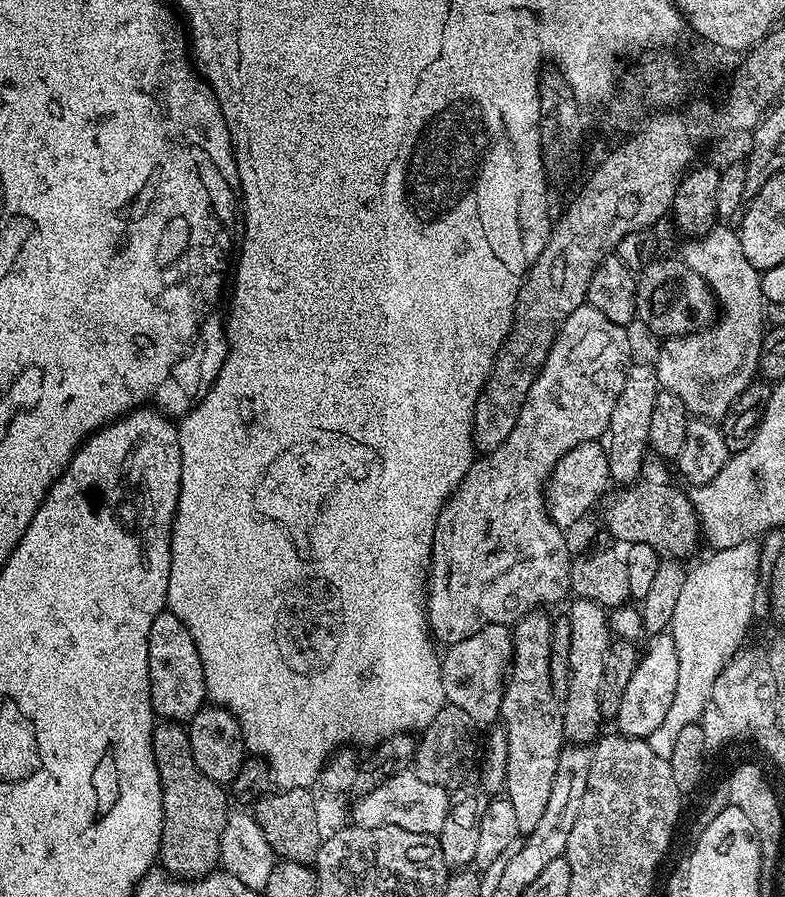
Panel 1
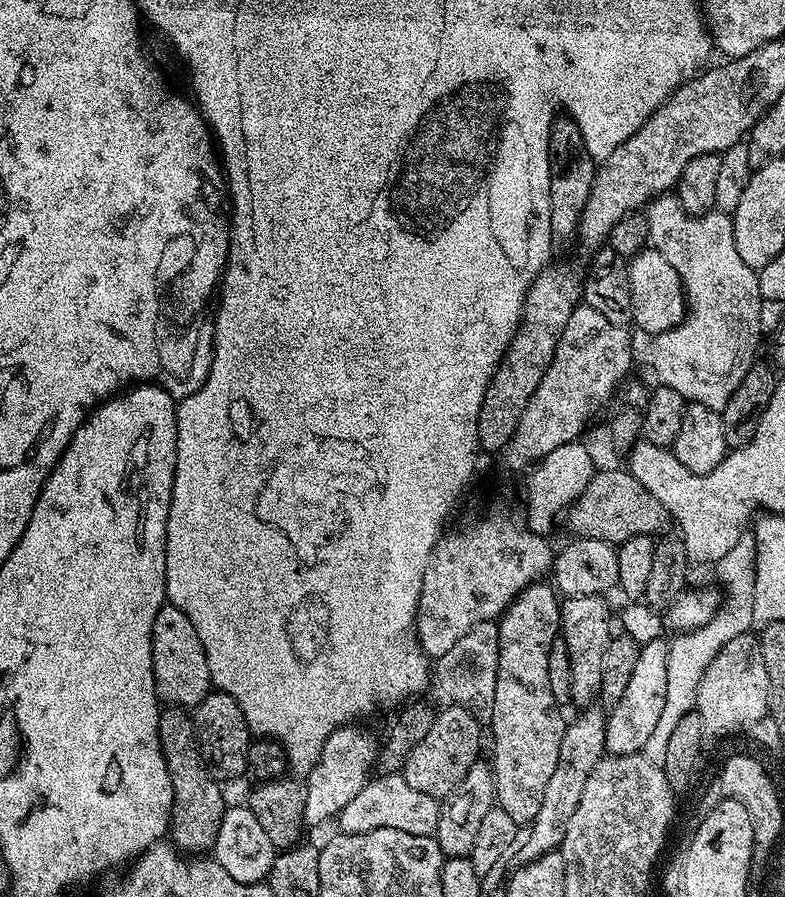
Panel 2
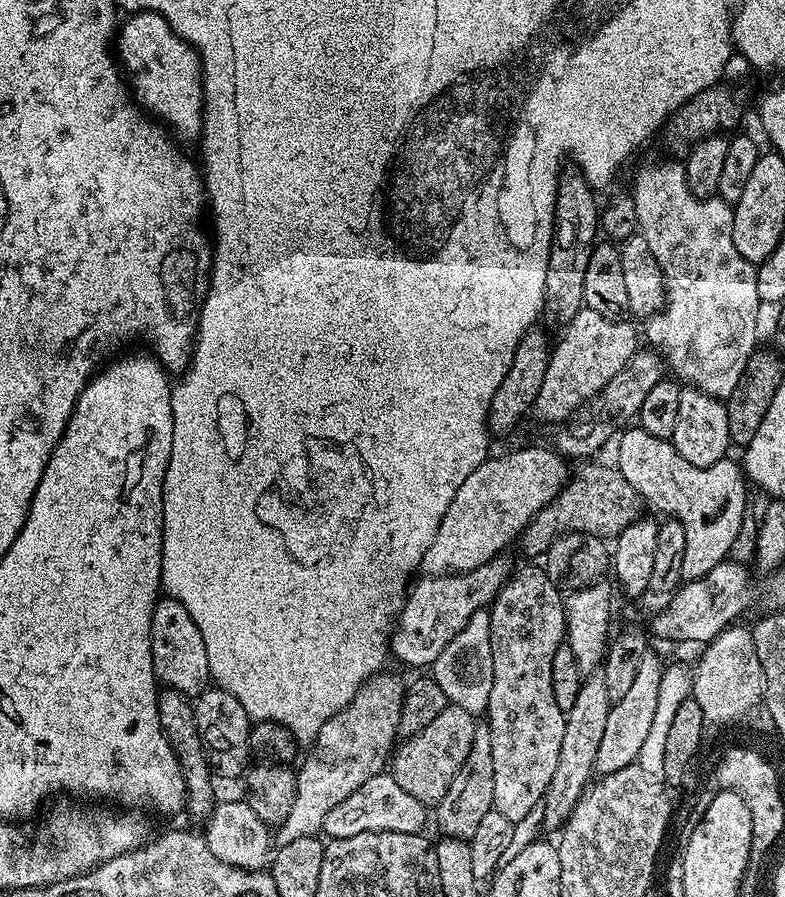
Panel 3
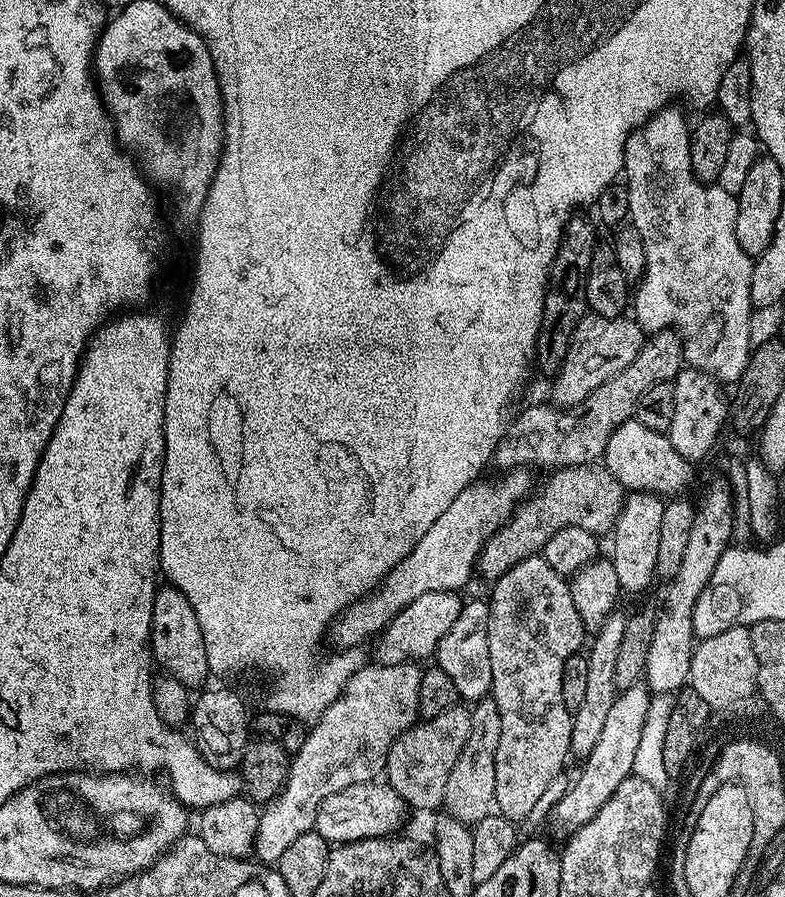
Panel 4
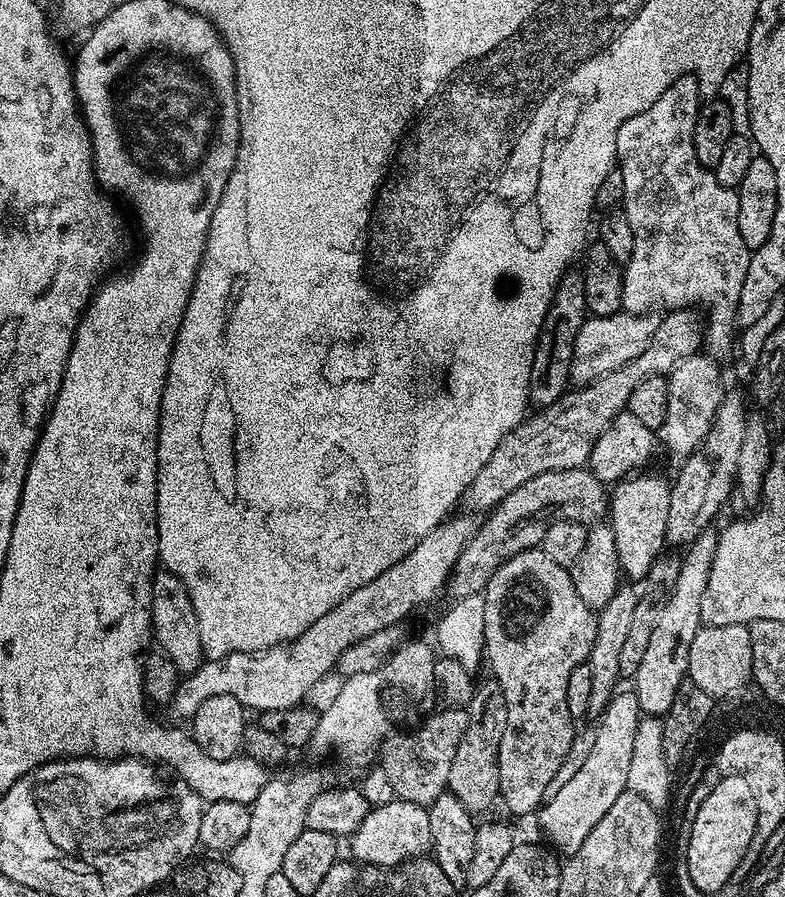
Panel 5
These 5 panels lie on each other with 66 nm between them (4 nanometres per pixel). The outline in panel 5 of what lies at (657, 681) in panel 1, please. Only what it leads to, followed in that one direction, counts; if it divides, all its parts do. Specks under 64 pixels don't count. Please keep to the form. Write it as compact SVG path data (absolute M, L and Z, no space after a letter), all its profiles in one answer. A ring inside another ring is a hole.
M617 691L601 713L600 719L600 726L595 727L595 742L587 761L554 799L541 805L537 815L543 830L564 856L577 852L592 828L616 802L616 798L627 791L634 734L642 719L635 691Z

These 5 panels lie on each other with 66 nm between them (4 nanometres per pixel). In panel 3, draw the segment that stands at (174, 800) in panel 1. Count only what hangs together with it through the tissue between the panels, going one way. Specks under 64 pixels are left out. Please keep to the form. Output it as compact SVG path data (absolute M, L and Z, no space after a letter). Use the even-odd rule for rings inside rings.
M164 688L156 697L158 706L158 722L164 728L166 738L178 758L178 766L184 775L186 782L186 805L187 815L192 815L199 822L207 821L212 815L213 808L218 803L216 788L212 785L214 773L208 767L208 759L202 746L202 738L198 734L198 722L196 721L196 709L193 701L173 688Z

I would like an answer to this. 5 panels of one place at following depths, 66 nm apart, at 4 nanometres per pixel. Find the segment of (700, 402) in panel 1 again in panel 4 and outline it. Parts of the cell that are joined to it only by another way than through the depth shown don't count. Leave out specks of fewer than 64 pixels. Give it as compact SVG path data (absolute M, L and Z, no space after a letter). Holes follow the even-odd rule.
M676 106L661 108L640 128L634 129L626 138L624 147L624 167L622 169L622 183L629 192L629 210L627 219L630 226L642 238L644 251L644 274L634 288L634 299L630 304L630 312L637 324L645 333L661 332L663 328L671 328L680 335L684 343L684 364L689 368L697 368L719 380L721 385L732 386L739 380L742 370L746 370L748 356L753 348L750 346L750 318L754 311L750 298L750 278L752 277L753 257L738 246L736 237L736 223L738 222L738 199L733 193L722 190L719 183L703 184L692 173L690 166L690 120L687 120Z

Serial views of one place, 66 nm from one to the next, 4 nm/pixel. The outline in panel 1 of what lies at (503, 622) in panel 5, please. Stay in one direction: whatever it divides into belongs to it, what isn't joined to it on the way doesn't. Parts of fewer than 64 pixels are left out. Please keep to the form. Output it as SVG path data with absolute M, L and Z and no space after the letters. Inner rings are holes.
M540 610L527 612L511 629L512 663L500 707L499 723L506 738L503 791L510 806L514 806L514 814L518 814L518 830L522 834L532 832L542 819L550 799L550 786L554 786L554 774L558 771L558 758L566 746L564 709L550 682L550 642L554 620L544 614Z

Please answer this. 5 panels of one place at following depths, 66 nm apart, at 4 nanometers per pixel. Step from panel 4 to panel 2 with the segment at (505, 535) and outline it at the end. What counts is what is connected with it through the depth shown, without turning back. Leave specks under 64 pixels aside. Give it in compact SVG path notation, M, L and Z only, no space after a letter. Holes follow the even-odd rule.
M612 468L609 472L597 471L590 478L586 490L573 502L566 513L568 524L577 537L589 536L613 546L619 546L631 536L651 536L663 533L668 522L669 512L654 496L650 494L627 470ZM661 531L661 532L660 532ZM660 532L660 533L656 533Z

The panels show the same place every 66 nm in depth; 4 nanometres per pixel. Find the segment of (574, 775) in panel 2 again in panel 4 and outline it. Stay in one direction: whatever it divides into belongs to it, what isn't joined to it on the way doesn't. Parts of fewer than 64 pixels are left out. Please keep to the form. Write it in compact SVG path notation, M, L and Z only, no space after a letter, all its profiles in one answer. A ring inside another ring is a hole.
M623 611L611 612L602 622L602 626L595 629L593 638L586 648L588 661L586 662L586 695L582 697L582 706L572 714L572 733L570 734L571 755L579 758L588 757L594 746L598 745L598 738L605 728L605 719L609 716L610 706L613 706L617 698L617 690L614 686L614 665L616 655L622 643L622 634L626 631L628 616Z

